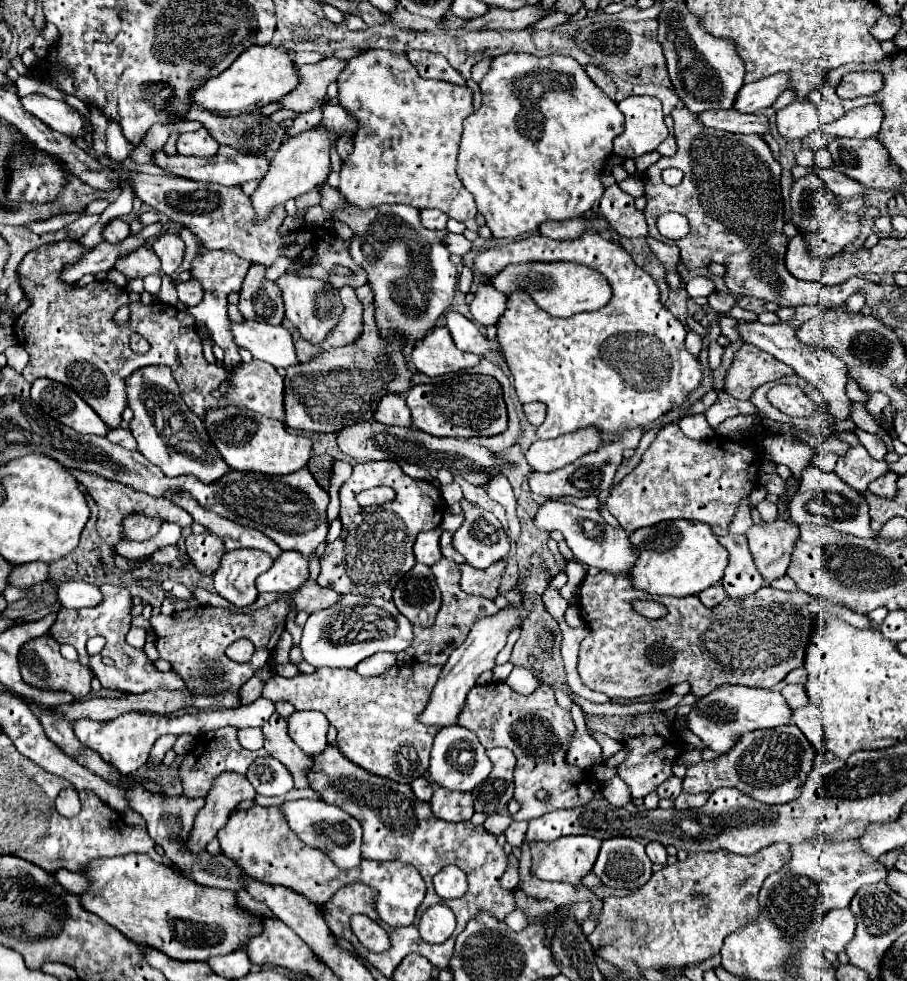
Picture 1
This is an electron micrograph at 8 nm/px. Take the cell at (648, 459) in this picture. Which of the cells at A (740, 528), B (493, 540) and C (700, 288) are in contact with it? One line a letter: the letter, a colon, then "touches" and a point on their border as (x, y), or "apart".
A: touches (735, 513)
B: apart
C: apart

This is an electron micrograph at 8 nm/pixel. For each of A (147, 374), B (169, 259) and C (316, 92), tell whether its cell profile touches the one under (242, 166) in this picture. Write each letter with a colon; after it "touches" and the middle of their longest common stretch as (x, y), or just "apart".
A: apart
B: apart
C: apart

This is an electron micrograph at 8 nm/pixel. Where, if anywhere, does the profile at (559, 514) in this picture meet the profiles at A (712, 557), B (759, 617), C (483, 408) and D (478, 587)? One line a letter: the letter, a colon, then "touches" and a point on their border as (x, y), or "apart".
A: touches (633, 550)
B: touches (614, 572)
C: apart
D: apart

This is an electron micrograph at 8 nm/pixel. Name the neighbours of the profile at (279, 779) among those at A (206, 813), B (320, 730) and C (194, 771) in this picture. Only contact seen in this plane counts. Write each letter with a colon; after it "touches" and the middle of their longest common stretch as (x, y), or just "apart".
A: touches (250, 783)
B: apart
C: touches (254, 759)

